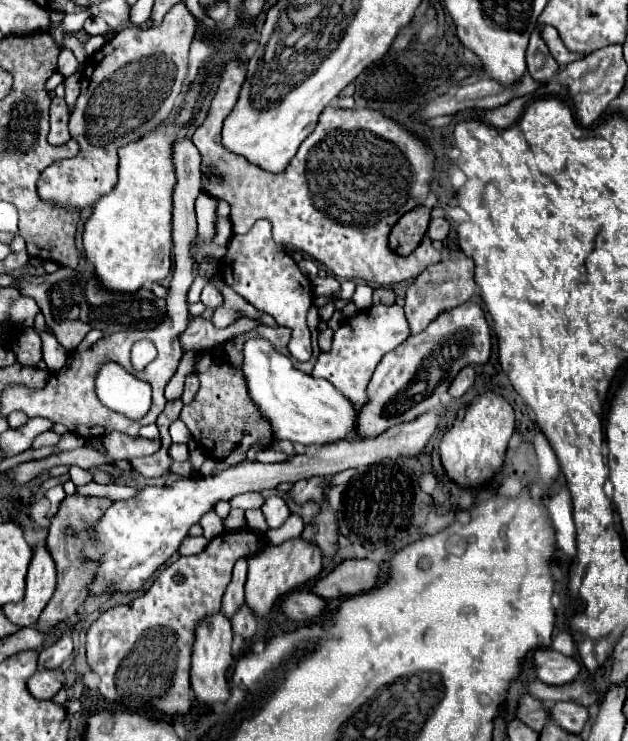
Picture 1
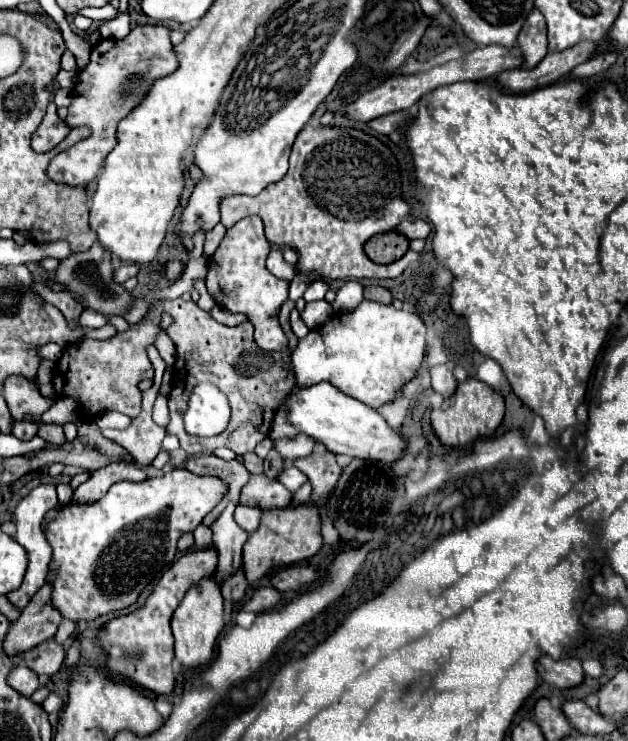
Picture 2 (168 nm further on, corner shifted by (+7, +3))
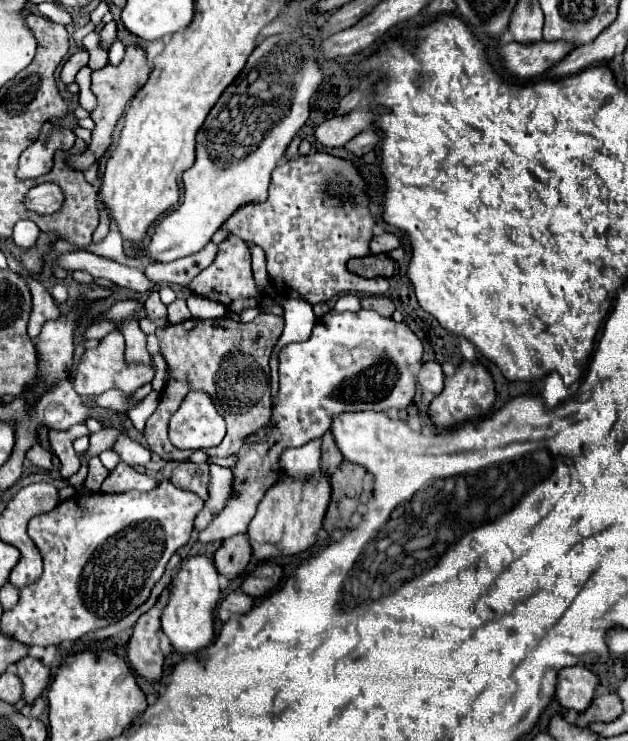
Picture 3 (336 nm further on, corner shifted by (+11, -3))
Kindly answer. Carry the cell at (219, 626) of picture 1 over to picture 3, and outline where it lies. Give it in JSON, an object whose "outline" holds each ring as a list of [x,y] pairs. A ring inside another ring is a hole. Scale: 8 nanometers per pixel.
{"outline":[[[194,556],[188,562],[182,562],[178,574],[172,578],[172,592],[168,598],[168,606],[164,608],[164,614],[162,614],[162,630],[178,654],[196,654],[214,640],[214,610],[218,606],[218,600],[220,600],[218,572],[212,560],[208,560],[206,556]]]}

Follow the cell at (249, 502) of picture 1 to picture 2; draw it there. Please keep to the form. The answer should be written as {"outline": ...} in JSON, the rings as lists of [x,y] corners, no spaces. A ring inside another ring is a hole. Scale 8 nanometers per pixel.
{"outline":[[[264,474],[251,475],[248,484],[240,492],[240,504],[256,506],[260,510],[284,508],[292,500],[292,494],[276,480],[268,479]]]}

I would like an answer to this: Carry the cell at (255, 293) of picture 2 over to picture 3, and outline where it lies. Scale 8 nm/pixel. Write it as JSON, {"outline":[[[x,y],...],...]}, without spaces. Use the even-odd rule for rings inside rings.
{"outline":[[[228,236],[224,242],[218,244],[218,256],[216,260],[202,270],[190,284],[190,290],[210,298],[214,302],[222,302],[224,306],[228,306],[230,312],[244,312],[248,308],[258,308],[260,302],[264,300],[264,292],[258,288],[254,276],[252,276],[252,268],[250,268],[252,256],[250,256],[250,246],[240,240],[238,236]]]}

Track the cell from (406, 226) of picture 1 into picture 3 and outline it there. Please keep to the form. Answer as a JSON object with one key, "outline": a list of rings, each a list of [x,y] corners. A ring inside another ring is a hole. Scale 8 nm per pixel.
{"outline":[[[368,254],[362,258],[348,260],[348,268],[364,278],[376,278],[376,276],[394,276],[398,272],[398,262],[392,260],[388,254]]]}

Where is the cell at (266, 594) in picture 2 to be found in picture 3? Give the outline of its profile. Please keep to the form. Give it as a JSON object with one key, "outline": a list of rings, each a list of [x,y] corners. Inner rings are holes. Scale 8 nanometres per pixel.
{"outline":[[[232,590],[226,600],[218,606],[218,614],[220,614],[220,620],[226,622],[228,620],[228,614],[246,614],[254,608],[254,598],[252,596],[246,596],[242,590]]]}

